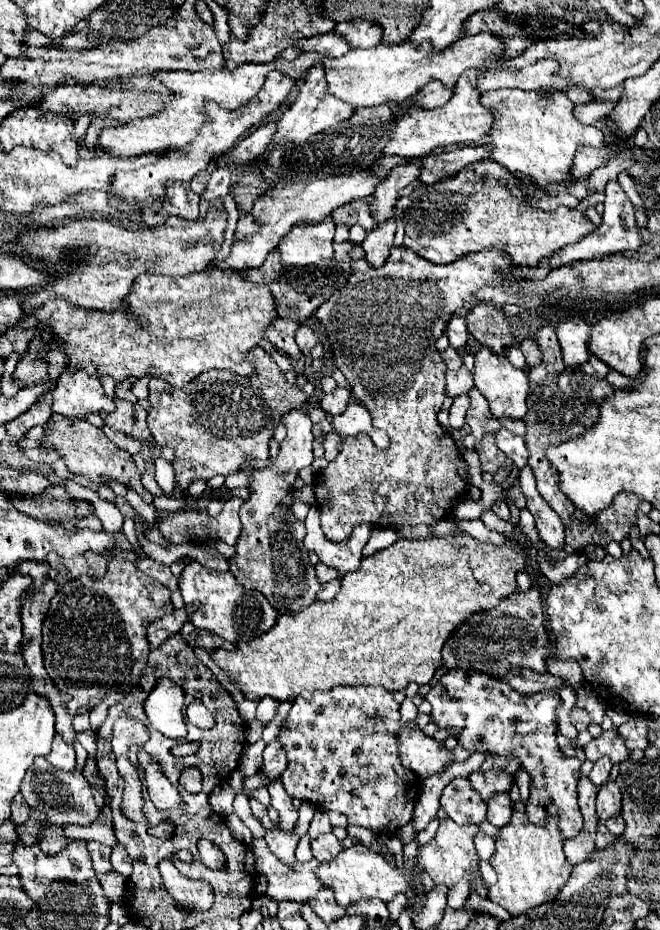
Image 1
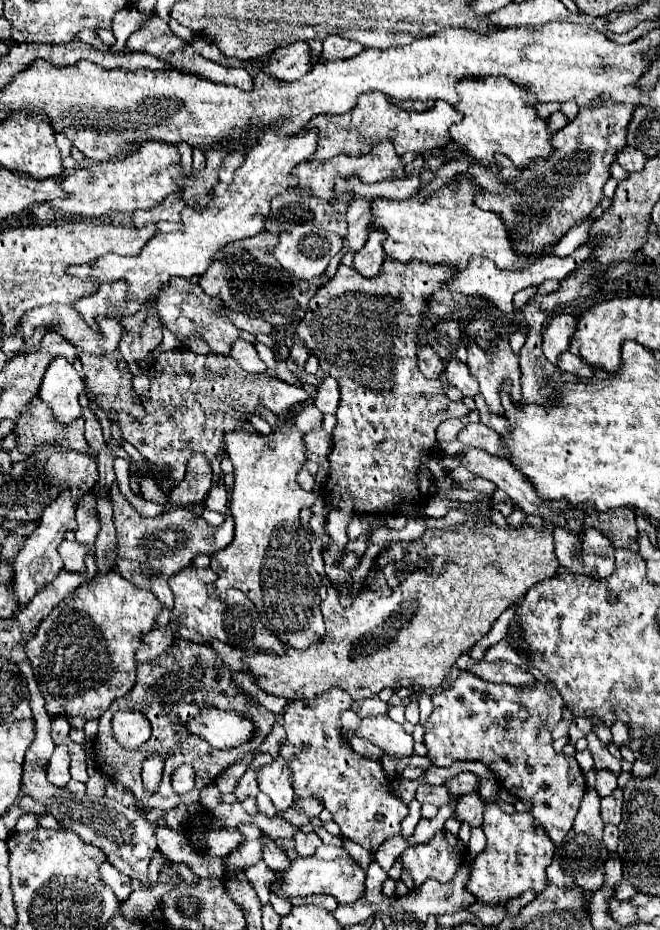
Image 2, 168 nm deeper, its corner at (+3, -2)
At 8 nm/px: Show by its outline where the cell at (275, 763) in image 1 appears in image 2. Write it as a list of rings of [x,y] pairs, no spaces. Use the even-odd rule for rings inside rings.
[[[248,770],[248,772],[240,778],[240,782],[236,784],[236,788],[234,788],[234,796],[236,796],[238,802],[244,802],[248,796],[256,798],[258,792],[260,792],[260,788],[258,788],[258,784],[256,784],[256,770]]]

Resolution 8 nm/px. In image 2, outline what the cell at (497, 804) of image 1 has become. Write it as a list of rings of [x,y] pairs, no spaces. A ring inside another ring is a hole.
[[[476,792],[464,794],[462,800],[458,800],[454,818],[458,822],[466,822],[468,826],[482,826],[482,810],[484,810],[484,800]]]

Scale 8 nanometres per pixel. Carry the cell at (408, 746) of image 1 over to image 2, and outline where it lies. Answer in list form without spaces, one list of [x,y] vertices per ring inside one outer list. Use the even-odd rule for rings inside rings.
[[[368,716],[360,720],[360,726],[352,732],[342,730],[342,738],[350,740],[352,736],[360,736],[370,740],[374,746],[380,746],[382,750],[386,750],[388,756],[392,758],[406,758],[412,756],[412,736],[404,732],[404,728],[400,724],[396,724],[394,720],[390,720],[388,716]]]

